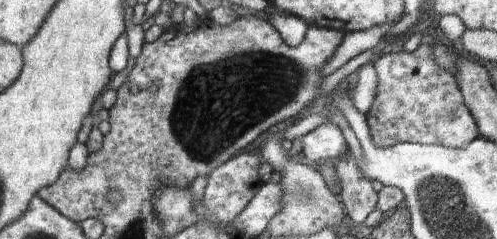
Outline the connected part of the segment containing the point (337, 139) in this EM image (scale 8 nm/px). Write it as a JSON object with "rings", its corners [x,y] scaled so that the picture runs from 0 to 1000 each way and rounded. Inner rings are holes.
{"rings":[[[658,506],[606,573],[616,669],[642,678],[658,661],[686,661],[702,619],[680,523]]]}

